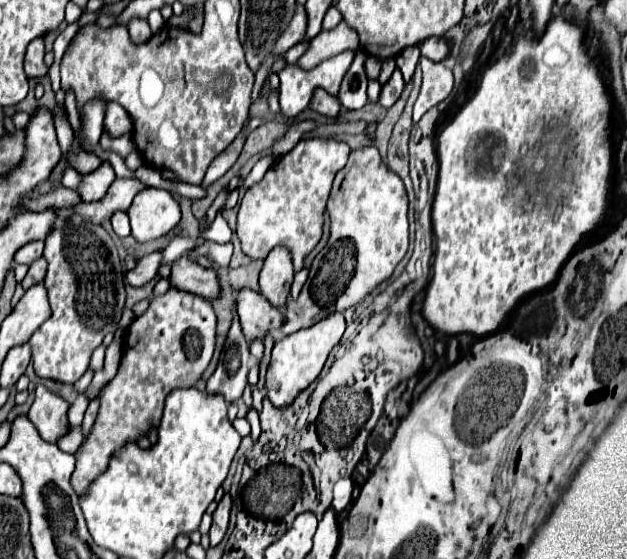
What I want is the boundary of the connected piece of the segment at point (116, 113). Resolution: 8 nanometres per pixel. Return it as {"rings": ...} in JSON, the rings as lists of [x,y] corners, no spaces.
{"rings":[[[109,102],[105,108],[103,132],[111,134],[111,138],[117,138],[121,134],[131,134],[131,130],[133,130],[133,124],[129,114],[117,102]]]}

